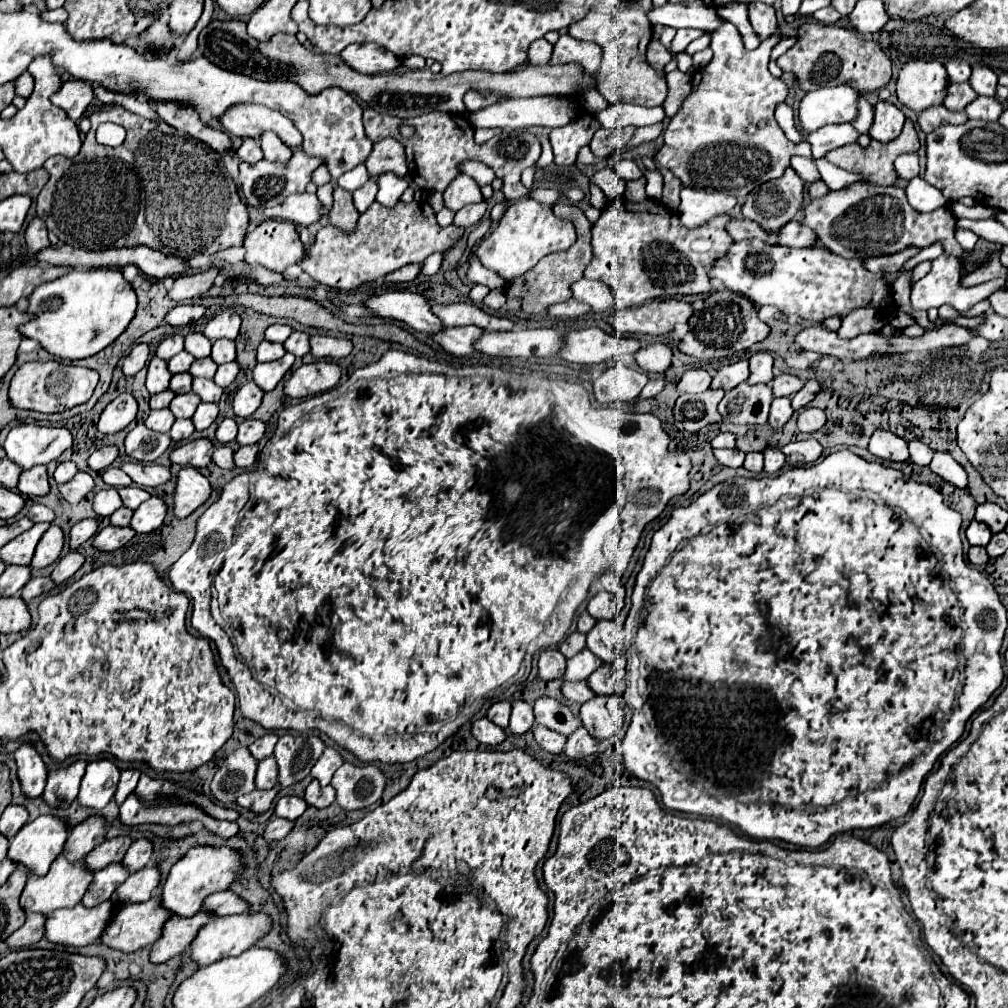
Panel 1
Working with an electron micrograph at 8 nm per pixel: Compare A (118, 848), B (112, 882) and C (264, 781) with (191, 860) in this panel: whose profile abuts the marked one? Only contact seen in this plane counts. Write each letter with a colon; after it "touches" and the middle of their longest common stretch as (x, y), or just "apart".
A: apart
B: apart
C: apart

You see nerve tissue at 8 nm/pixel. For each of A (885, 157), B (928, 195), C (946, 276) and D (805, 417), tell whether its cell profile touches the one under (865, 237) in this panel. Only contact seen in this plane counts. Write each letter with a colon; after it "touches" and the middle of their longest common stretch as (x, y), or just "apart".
A: touches (878, 184)
B: touches (919, 210)
C: touches (954, 256)
D: apart

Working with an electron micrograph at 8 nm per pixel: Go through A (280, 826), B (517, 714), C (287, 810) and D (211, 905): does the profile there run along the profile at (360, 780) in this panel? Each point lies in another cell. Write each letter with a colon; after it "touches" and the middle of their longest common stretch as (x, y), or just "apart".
A: apart
B: apart
C: apart
D: apart

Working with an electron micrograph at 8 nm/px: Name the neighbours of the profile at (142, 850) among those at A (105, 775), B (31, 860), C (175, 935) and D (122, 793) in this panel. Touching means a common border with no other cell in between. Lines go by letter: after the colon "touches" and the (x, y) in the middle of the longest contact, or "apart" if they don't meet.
A: apart
B: apart
C: apart
D: apart

